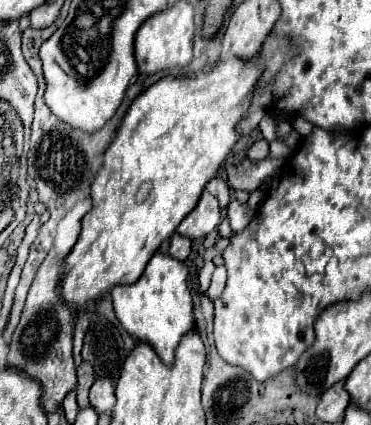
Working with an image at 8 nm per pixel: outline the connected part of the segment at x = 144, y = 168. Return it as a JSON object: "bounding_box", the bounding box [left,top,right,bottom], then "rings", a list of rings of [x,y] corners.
{"bounding_box":[60,56,264,306],"rings":[[[260,56],[252,60],[228,58],[198,76],[164,76],[144,90],[128,108],[118,134],[104,152],[102,166],[92,182],[92,210],[82,218],[82,232],[72,252],[66,256],[66,272],[60,278],[64,300],[72,306],[84,306],[100,298],[116,284],[136,282],[158,246],[170,238],[180,220],[198,204],[206,184],[218,174],[224,160],[240,140],[238,124],[252,104],[252,86],[256,86],[264,64]]]}

